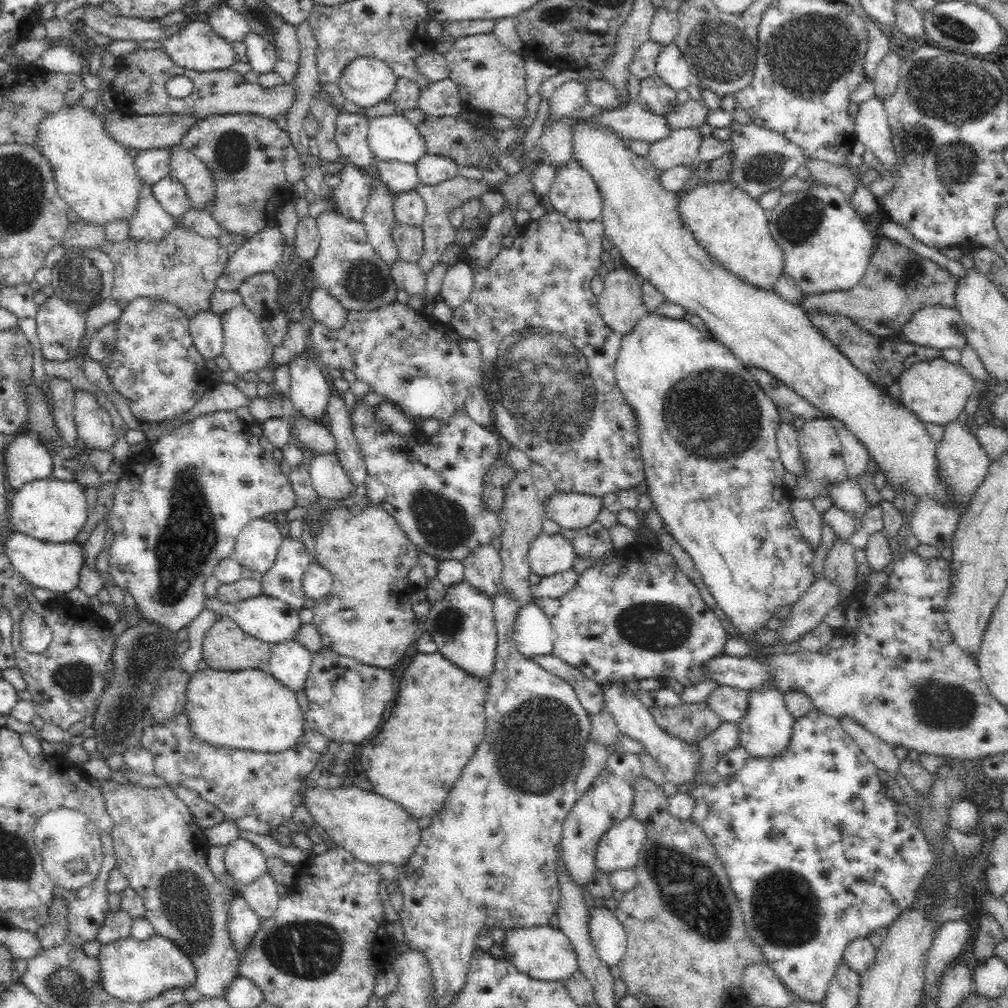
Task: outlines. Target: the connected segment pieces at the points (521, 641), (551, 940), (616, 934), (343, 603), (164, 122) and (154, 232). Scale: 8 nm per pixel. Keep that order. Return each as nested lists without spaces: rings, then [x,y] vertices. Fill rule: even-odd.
[[[533,602],[518,610],[514,623],[516,649],[528,659],[553,652],[556,633],[550,619]]]
[[[550,925],[530,928],[510,928],[505,930],[506,938],[502,942],[504,959],[508,959],[522,973],[536,980],[565,981],[579,969],[576,951],[570,939],[560,930]]]
[[[589,907],[588,928],[596,952],[609,967],[617,965],[627,947],[627,934],[615,913],[607,907]]]
[[[363,492],[355,498],[353,506],[334,508],[326,518],[324,528],[315,538],[316,563],[330,572],[334,584],[329,594],[313,608],[314,626],[320,633],[323,647],[339,656],[350,656],[360,664],[390,669],[392,664],[402,660],[422,630],[420,620],[412,611],[410,598],[416,588],[408,581],[408,572],[419,564],[421,550],[408,539],[391,514],[372,504]]]
[[[119,107],[110,112],[103,119],[106,123],[106,131],[114,141],[118,141],[126,148],[137,148],[140,150],[168,149],[180,145],[182,136],[192,124],[199,121],[193,114],[170,114],[170,115],[124,115]]]
[[[142,184],[129,220],[129,236],[138,241],[159,241],[175,225],[176,219],[162,208],[152,193],[152,185]]]

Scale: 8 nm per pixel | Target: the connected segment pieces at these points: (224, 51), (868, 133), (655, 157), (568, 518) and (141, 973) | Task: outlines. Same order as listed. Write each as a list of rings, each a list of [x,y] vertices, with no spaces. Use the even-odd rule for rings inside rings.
[[[205,17],[193,18],[177,34],[170,36],[169,39],[163,38],[161,42],[164,45],[162,50],[172,58],[177,66],[182,68],[199,72],[213,72],[230,69],[237,62],[232,47],[233,42],[222,39],[222,36],[214,32],[212,25]]]
[[[870,98],[862,102],[854,119],[855,140],[870,148],[880,164],[890,170],[898,166],[897,154],[893,149],[892,133],[884,105],[878,98]]]
[[[677,128],[664,138],[650,143],[646,158],[658,172],[674,166],[692,165],[698,161],[698,148],[702,139],[698,128]]]
[[[558,489],[543,506],[544,519],[550,519],[561,528],[572,531],[597,522],[599,513],[603,510],[602,497],[586,493],[566,493]]]
[[[158,934],[146,940],[125,939],[102,943],[98,959],[99,984],[117,1000],[142,1004],[174,988],[195,986],[196,967],[176,942]]]

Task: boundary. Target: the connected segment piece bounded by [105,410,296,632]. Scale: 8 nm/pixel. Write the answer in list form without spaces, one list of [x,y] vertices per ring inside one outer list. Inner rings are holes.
[[[220,410],[220,412],[208,412],[202,416],[196,416],[193,420],[180,425],[179,428],[172,429],[169,434],[149,444],[144,452],[144,464],[146,468],[140,476],[128,476],[128,466],[117,484],[117,490],[114,493],[112,510],[106,514],[108,518],[108,528],[112,528],[116,535],[114,542],[110,546],[110,564],[108,576],[112,576],[115,586],[123,589],[125,595],[130,593],[139,610],[141,618],[150,624],[161,626],[168,632],[178,632],[184,626],[188,626],[194,618],[205,608],[205,583],[209,577],[212,577],[216,565],[224,558],[230,557],[235,550],[235,543],[240,531],[250,520],[260,519],[270,513],[280,513],[290,511],[296,504],[296,493],[294,487],[288,479],[288,475],[282,473],[279,464],[274,460],[273,454],[266,451],[259,443],[258,437],[252,435],[249,430],[250,423],[242,421],[234,410]]]

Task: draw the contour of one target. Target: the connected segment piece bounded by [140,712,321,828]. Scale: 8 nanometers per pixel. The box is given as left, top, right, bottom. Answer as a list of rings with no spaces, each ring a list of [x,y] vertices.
[[[185,712],[159,725],[150,726],[148,732],[141,736],[140,744],[152,753],[154,773],[164,778],[171,787],[184,786],[196,791],[204,801],[211,802],[216,810],[222,811],[226,820],[256,816],[270,825],[270,828],[288,826],[292,812],[303,801],[300,786],[316,768],[321,754],[310,750],[302,742],[275,753],[208,744],[192,734]]]

